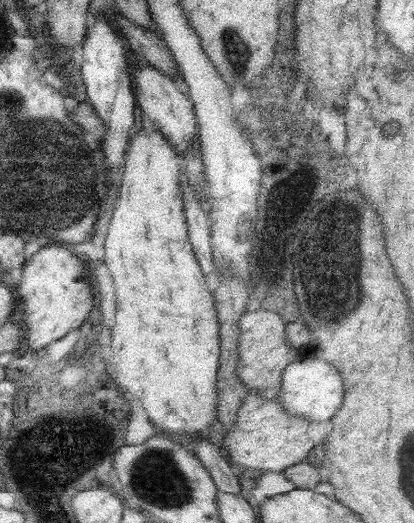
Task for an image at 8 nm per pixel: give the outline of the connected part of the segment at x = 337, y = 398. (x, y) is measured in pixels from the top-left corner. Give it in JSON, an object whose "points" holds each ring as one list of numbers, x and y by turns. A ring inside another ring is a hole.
{"points":[[308,356,306,359,292,362,283,369,281,385,282,391,276,400,287,412,287,416,303,416,307,423,317,423,329,420,341,407,344,395,342,378,338,370,326,361]]}

